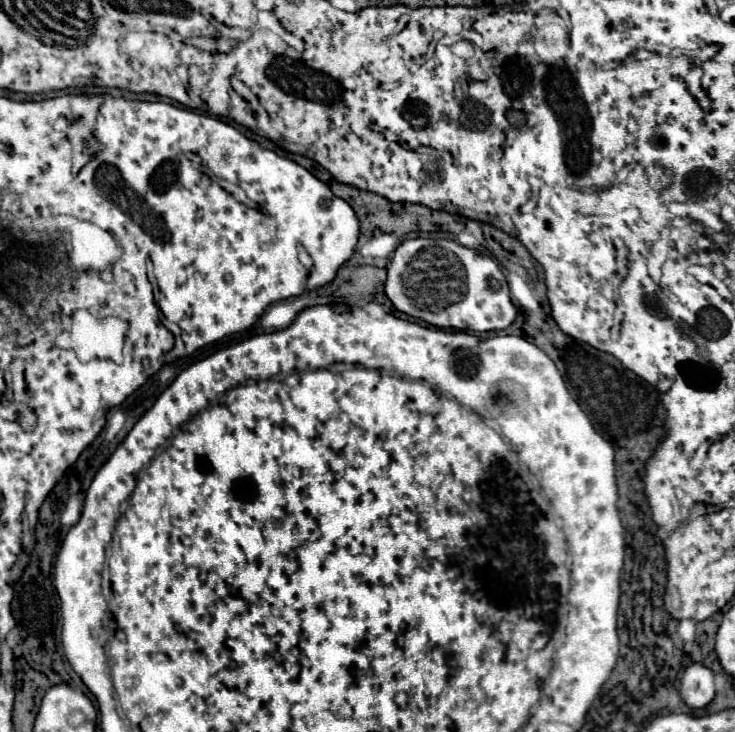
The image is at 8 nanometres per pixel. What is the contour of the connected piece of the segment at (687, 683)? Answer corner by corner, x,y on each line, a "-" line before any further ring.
689,664
683,672
681,678
681,694
687,706
691,708
705,708
713,696
715,696
715,686
713,686
713,672
705,668
703,664

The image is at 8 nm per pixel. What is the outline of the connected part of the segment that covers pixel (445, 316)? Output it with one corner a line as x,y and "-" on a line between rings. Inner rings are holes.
411,238
399,244
387,264
385,294
397,310
437,328
463,332
505,330
517,316
505,274
497,262
491,256
443,238

